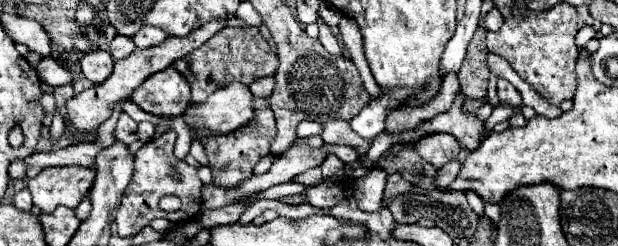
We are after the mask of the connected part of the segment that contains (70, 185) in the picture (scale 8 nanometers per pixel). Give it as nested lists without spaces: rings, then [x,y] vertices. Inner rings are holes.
[[[50,166],[38,176],[26,180],[26,186],[32,192],[34,206],[50,214],[56,210],[56,206],[76,208],[82,196],[92,188],[94,176],[94,166]]]

